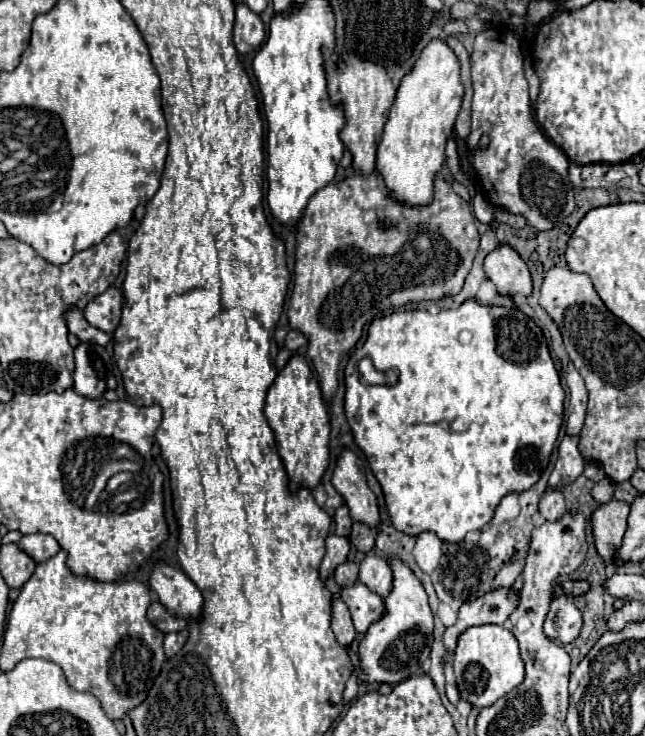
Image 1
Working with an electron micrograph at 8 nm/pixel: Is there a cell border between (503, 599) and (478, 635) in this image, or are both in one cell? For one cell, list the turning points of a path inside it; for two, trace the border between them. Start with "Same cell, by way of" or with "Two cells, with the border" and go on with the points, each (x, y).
Two cells, with the border (451, 657), (454, 655), (459, 636), (465, 630), (483, 624), (507, 624)

